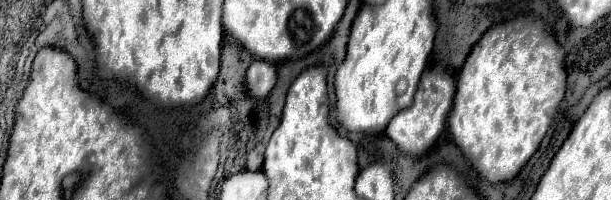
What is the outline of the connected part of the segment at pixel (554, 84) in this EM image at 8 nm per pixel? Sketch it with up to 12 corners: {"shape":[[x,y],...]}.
{"shape":[[535,17],[469,53],[449,133],[511,181],[565,95],[565,53]]}

